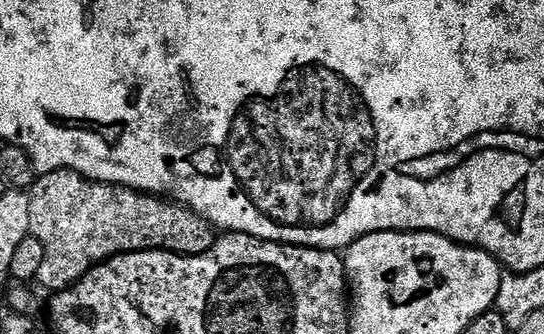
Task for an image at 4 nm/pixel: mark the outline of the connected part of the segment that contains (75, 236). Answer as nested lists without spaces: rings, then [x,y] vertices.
[[[53,171],[47,175],[38,175],[28,194],[30,235],[40,241],[40,245],[44,245],[44,262],[40,265],[36,283],[37,286],[47,287],[50,293],[74,286],[90,272],[91,267],[105,263],[114,255],[127,251],[175,251],[177,255],[199,255],[212,249],[216,238],[215,227],[190,207],[157,195],[143,195],[127,187],[97,183],[75,171]]]

